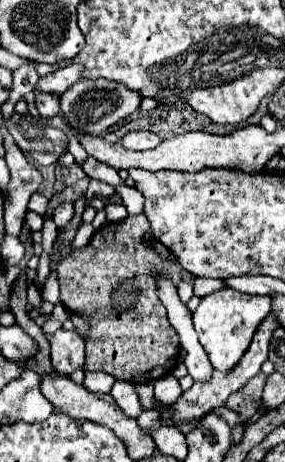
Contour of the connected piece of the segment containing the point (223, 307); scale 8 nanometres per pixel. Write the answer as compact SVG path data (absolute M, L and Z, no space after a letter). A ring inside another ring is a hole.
M219 289L201 299L197 311L193 313L195 331L199 341L209 355L209 361L219 371L231 371L237 365L237 359L249 349L249 343L259 327L259 323L269 313L269 295L249 295L237 289Z

